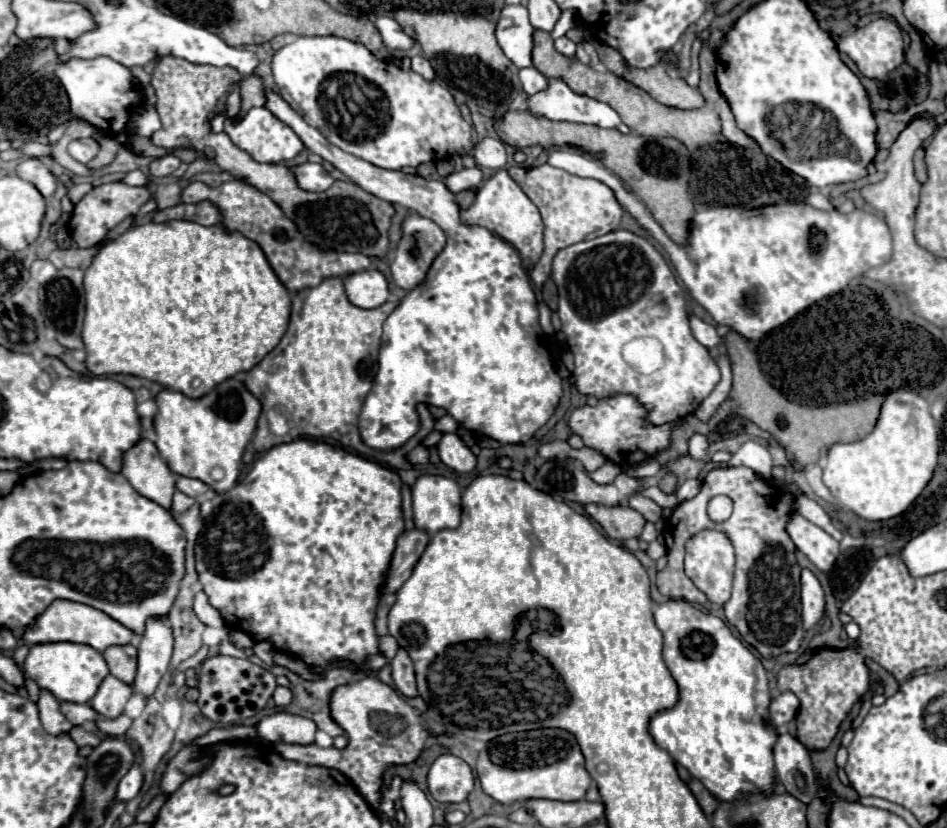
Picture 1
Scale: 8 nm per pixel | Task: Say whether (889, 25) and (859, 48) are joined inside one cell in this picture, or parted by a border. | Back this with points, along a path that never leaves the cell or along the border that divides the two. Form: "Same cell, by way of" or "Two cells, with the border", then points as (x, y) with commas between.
Same cell, by way of (865, 38)

